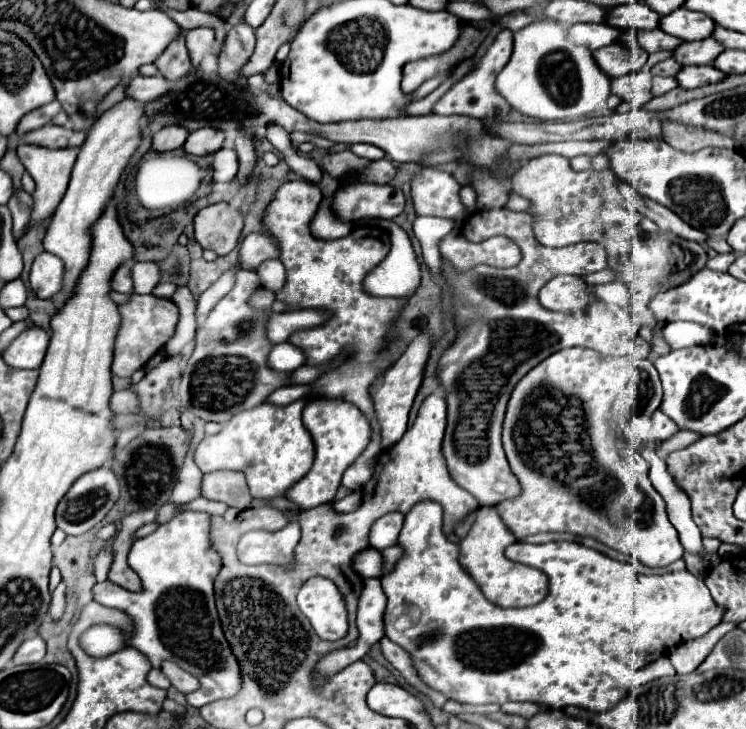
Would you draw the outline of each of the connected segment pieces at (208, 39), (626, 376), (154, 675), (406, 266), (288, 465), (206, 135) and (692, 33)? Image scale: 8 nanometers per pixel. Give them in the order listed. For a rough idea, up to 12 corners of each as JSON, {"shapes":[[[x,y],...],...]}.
{"shapes":[[[211,28],[187,30],[193,66],[205,54],[217,54]],[[565,348],[519,380],[497,504],[519,540],[591,536],[651,568],[683,556],[663,500],[629,514],[609,429],[619,358]],[[155,668],[147,674],[147,682],[155,688],[169,688],[169,680]],[[375,220],[391,234],[391,252],[363,280],[379,298],[413,296],[419,262],[407,232]],[[305,398],[239,412],[195,464],[283,496],[313,464]],[[203,128],[189,134],[183,150],[193,156],[217,152],[223,132]],[[677,8],[659,30],[681,40],[709,38],[715,22],[703,12]]]}

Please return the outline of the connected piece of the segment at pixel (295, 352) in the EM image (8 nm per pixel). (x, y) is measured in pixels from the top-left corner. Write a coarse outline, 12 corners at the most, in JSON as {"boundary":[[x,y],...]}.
{"boundary":[[289,342],[273,346],[267,366],[293,372],[305,362],[303,352]]}

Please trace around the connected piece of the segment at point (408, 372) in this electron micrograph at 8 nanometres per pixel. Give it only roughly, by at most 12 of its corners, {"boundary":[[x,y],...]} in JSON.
{"boundary":[[417,336],[371,390],[385,450],[407,430],[431,340]]}

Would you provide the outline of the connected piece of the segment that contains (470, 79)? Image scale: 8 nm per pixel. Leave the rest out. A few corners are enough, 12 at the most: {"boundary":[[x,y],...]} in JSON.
{"boundary":[[501,30],[477,64],[433,106],[435,114],[507,116],[493,88],[513,52]]}

